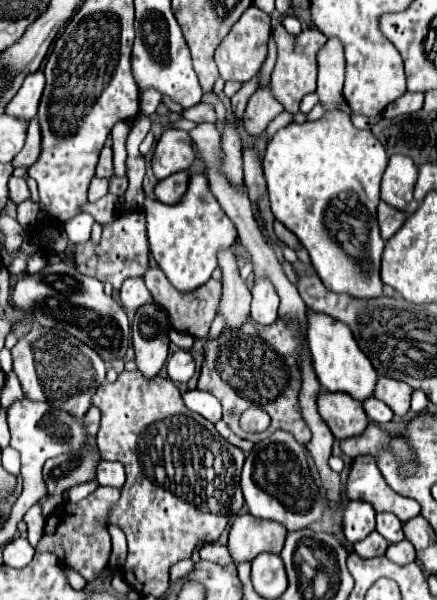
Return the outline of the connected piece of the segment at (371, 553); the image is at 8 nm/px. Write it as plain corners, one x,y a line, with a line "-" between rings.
372,531
366,539
354,543
354,553
358,553
358,555
364,557
364,559
384,555
386,549
388,549
388,541
386,541
378,531

